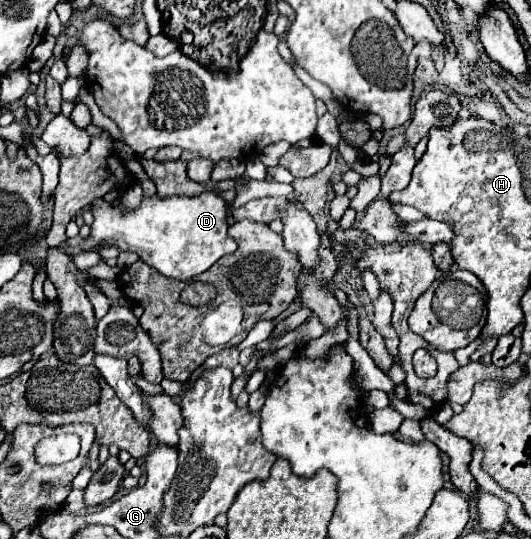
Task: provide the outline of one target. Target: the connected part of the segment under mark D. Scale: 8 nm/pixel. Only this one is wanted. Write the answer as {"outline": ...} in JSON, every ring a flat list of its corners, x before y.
{"outline":[[204,191,194,197,150,197,144,199,136,211,126,215,120,207,112,207,98,199,92,205,92,213,92,233,82,249,118,245,122,251,138,253,144,263,176,281,188,281,208,271,220,257,236,249,236,243,228,237,226,201,218,191]]}

